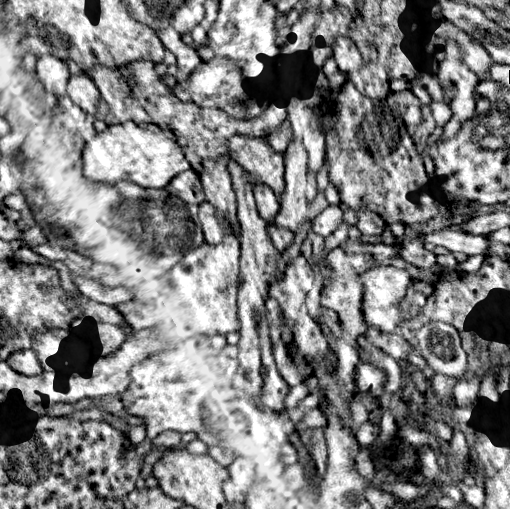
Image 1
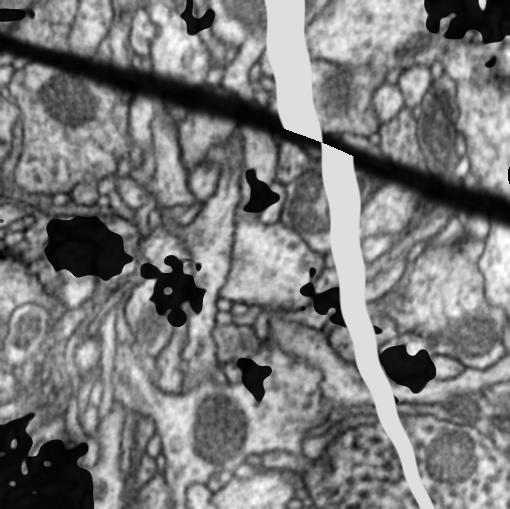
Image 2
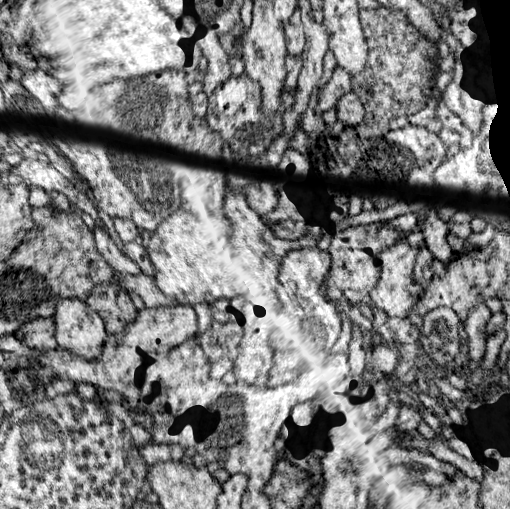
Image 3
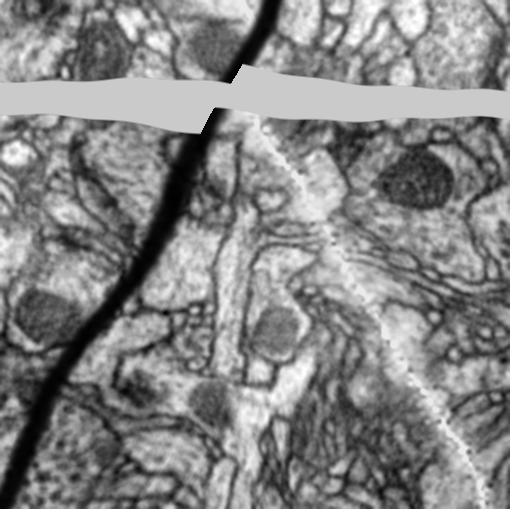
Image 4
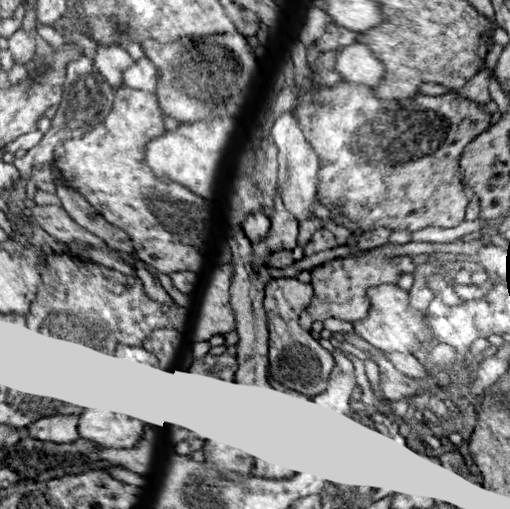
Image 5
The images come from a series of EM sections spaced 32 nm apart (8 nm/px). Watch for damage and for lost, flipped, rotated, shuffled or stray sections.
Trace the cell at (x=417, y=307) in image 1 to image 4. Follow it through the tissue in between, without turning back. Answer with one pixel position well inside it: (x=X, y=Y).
(x=439, y=340)

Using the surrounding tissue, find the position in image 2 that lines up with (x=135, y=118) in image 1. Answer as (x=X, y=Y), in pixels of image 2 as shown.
(x=340, y=128)

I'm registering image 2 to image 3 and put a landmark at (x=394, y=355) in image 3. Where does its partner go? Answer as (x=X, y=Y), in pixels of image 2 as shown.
(x=74, y=353)

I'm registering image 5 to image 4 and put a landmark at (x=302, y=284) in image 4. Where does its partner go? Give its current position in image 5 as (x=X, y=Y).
(x=310, y=320)

